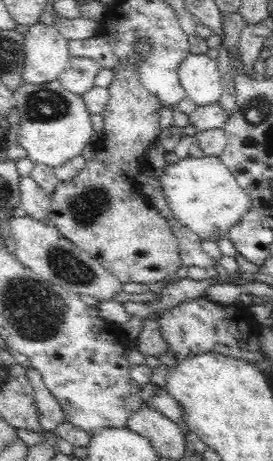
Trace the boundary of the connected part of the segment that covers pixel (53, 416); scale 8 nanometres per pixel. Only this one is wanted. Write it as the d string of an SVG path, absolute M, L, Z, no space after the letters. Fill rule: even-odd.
M25 366L24 369L32 384L39 424L42 426L43 431L55 432L56 428L65 421L65 415L63 414L61 405L59 405L51 392L47 390L37 370L31 366Z

